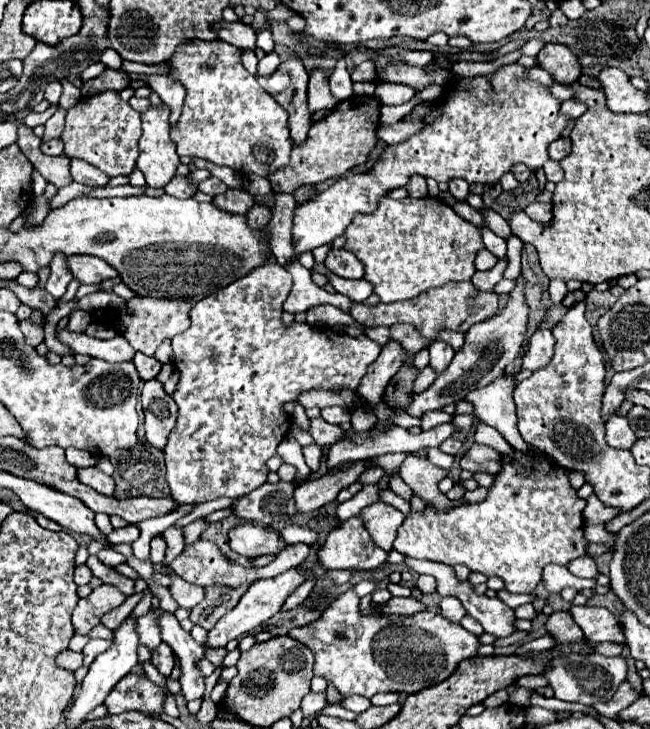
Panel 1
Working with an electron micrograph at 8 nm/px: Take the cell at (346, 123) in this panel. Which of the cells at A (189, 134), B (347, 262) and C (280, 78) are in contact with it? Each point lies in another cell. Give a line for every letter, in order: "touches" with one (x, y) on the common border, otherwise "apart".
A: touches (283, 166)
B: apart
C: touches (307, 136)

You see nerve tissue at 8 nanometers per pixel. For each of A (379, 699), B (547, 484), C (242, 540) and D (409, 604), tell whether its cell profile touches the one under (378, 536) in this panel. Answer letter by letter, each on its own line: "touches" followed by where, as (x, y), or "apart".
A: apart
B: touches (396, 532)
C: apart
D: apart

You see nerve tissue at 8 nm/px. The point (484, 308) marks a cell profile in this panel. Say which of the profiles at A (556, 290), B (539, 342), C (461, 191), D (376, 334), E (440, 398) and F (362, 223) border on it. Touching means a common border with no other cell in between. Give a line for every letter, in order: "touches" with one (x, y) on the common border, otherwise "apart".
A: apart
B: apart
C: apart
D: touches (376, 325)
E: touches (482, 321)
F: touches (424, 291)

